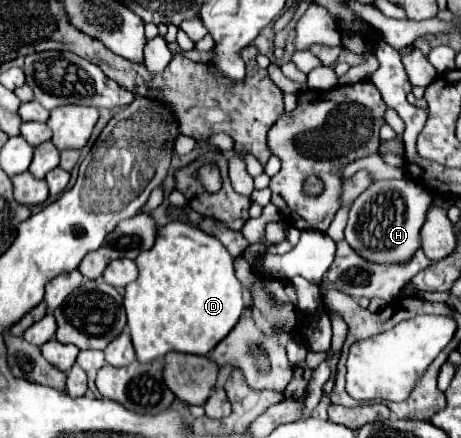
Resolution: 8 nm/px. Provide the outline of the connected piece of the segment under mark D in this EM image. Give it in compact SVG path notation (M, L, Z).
M168 222L166 226L162 226L158 230L156 244L150 250L140 252L136 266L140 270L140 276L126 286L124 308L132 344L140 362L152 362L172 350L206 356L212 346L216 346L242 316L244 294L238 278L234 276L234 258L214 236L194 226L188 226L184 222Z

